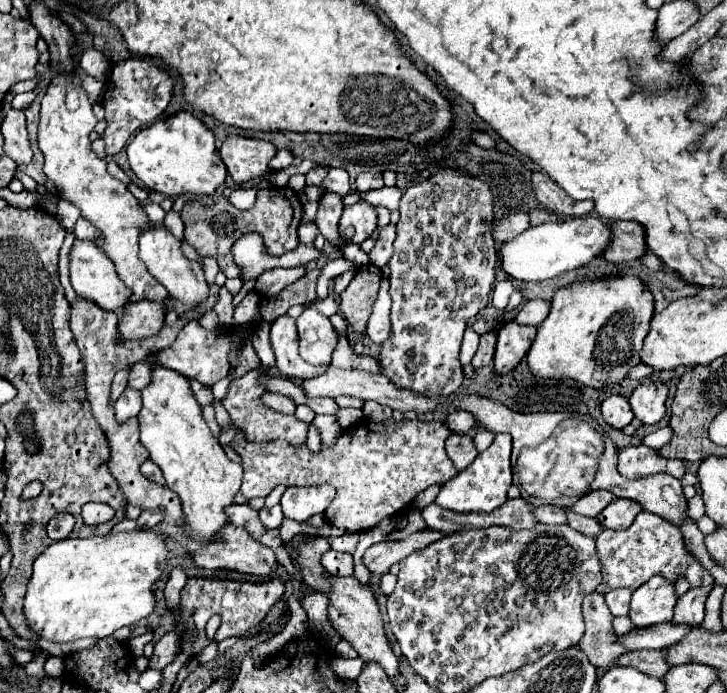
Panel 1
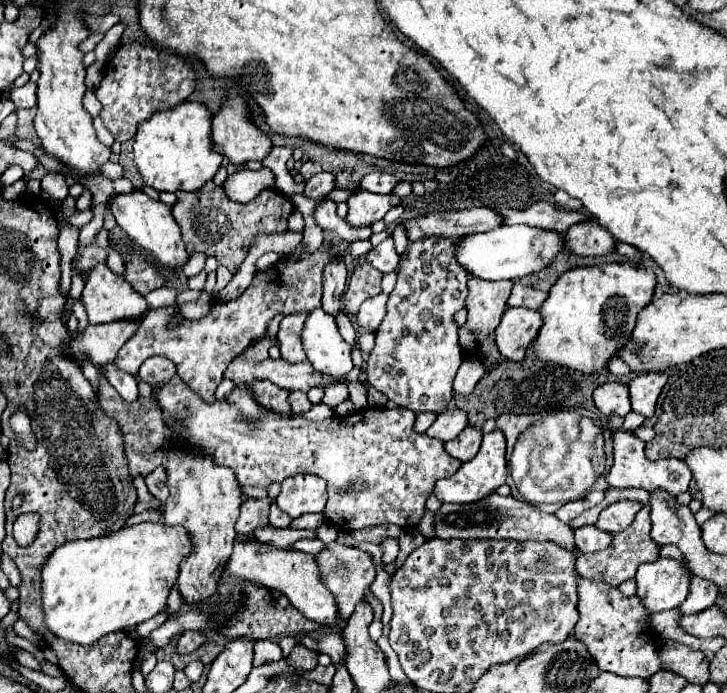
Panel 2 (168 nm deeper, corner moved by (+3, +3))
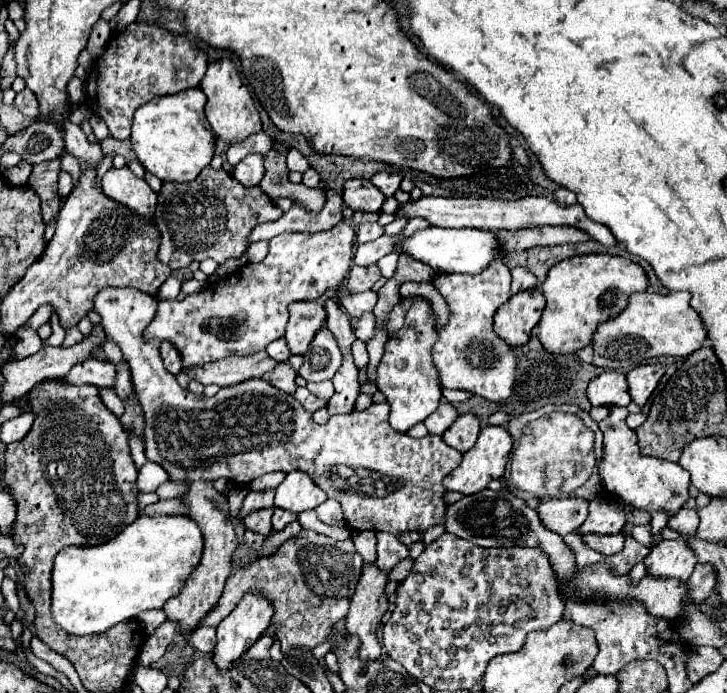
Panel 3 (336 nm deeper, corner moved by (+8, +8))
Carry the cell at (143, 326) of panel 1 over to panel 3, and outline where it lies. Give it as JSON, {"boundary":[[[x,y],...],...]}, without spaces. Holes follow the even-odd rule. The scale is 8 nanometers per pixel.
{"boundary":[[[94,325],[92,333],[88,337],[84,337],[84,343],[76,343],[76,347],[44,347],[38,353],[26,357],[26,359],[18,359],[18,361],[6,361],[4,363],[4,389],[2,389],[2,403],[14,401],[24,397],[36,383],[44,381],[44,379],[56,379],[56,377],[64,377],[76,363],[86,361],[92,355],[92,347],[102,347],[102,343],[106,341],[106,333],[100,325]]]}

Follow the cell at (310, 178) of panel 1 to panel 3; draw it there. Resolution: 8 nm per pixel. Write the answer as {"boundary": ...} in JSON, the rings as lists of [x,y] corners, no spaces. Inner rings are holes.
{"boundary":[[[294,147],[288,151],[286,161],[288,161],[288,169],[290,169],[290,171],[300,171],[300,173],[304,173],[306,169],[310,169],[306,157],[304,157],[298,149],[294,149]]]}

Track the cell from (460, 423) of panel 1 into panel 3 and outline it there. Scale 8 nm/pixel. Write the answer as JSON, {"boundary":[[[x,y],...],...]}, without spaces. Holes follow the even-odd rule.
{"boundary":[[[440,403],[440,407],[424,419],[424,425],[426,425],[428,433],[442,435],[456,421],[456,417],[458,417],[458,413],[450,403]]]}

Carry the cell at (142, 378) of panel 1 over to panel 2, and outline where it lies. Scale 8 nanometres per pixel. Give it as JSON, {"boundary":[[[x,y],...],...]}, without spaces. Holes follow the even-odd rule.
{"boundary":[[[153,356],[145,360],[139,368],[139,378],[151,386],[165,384],[165,380],[171,380],[175,376],[175,364],[169,362],[165,356]]]}

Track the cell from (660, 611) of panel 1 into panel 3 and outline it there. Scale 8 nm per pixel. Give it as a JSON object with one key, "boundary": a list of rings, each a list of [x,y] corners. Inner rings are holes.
{"boundary":[[[660,541],[650,549],[650,555],[644,557],[644,565],[648,575],[660,579],[676,579],[686,583],[694,571],[696,555],[692,549],[682,541]]]}

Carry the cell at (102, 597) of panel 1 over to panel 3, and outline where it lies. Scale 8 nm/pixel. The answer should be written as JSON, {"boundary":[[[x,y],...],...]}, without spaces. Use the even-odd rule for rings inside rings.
{"boundary":[[[140,515],[134,523],[130,523],[120,535],[116,535],[116,539],[110,539],[108,543],[96,545],[96,547],[64,547],[56,559],[54,559],[54,569],[52,569],[52,617],[56,621],[58,627],[62,627],[66,633],[70,635],[92,635],[92,633],[102,633],[110,627],[114,627],[120,621],[128,621],[134,619],[138,613],[146,611],[146,609],[156,609],[162,607],[170,597],[178,595],[184,579],[190,575],[190,571],[198,565],[202,555],[202,531],[198,529],[198,525],[188,519],[186,515],[156,515],[156,517],[148,517],[148,515]]]}

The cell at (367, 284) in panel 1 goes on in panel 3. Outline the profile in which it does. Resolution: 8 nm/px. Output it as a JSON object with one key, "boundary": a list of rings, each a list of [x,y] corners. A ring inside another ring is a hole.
{"boundary":[[[354,265],[350,269],[350,275],[346,279],[346,291],[348,293],[362,293],[362,291],[368,291],[372,289],[372,285],[380,279],[380,271],[376,265],[370,265],[370,267],[358,267]]]}

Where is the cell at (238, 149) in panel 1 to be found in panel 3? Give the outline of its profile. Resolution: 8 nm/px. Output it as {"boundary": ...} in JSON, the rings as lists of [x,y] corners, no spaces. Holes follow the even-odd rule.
{"boundary":[[[230,59],[210,63],[204,79],[200,81],[200,89],[208,97],[206,119],[212,127],[212,131],[216,133],[216,137],[222,139],[224,143],[228,143],[228,145],[238,143],[240,139],[246,139],[248,135],[262,129],[262,121],[260,121],[258,111],[256,111],[256,105],[254,105],[248,89],[244,87],[244,83],[242,83],[242,79],[240,79],[240,75]]]}

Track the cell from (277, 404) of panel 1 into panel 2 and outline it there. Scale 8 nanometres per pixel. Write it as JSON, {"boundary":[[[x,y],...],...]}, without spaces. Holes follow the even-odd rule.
{"boundary":[[[291,392],[291,408],[293,408],[295,414],[307,412],[307,410],[311,410],[311,406],[313,404],[309,402],[309,398],[307,398],[305,392]]]}

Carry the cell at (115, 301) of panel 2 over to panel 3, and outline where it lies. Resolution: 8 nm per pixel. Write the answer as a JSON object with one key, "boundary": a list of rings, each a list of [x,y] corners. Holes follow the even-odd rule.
{"boundary":[[[104,287],[94,295],[94,309],[102,317],[102,327],[108,337],[120,347],[124,359],[130,363],[134,391],[144,409],[146,431],[146,457],[162,465],[172,481],[196,481],[196,479],[228,479],[236,485],[248,485],[256,477],[270,471],[304,471],[312,481],[326,491],[328,497],[336,499],[342,505],[344,521],[350,529],[356,531],[388,531],[392,535],[402,531],[424,531],[430,525],[444,521],[446,503],[442,495],[442,479],[448,471],[456,469],[462,461],[462,455],[448,447],[442,437],[426,435],[414,439],[406,433],[400,433],[388,423],[388,403],[372,403],[364,411],[352,411],[348,415],[332,415],[324,425],[312,421],[312,415],[296,403],[288,393],[278,391],[264,379],[250,379],[238,385],[230,385],[218,391],[214,397],[192,395],[188,389],[176,383],[176,375],[168,373],[162,365],[158,345],[160,341],[144,341],[142,331],[156,315],[156,303],[152,295],[144,295],[136,289]]]}

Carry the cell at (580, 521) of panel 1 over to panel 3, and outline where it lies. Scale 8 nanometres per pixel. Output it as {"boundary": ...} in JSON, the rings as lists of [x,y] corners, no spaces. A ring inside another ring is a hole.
{"boundary":[[[614,533],[614,535],[582,535],[582,541],[590,549],[594,549],[602,555],[614,555],[624,547],[624,537],[620,533]]]}

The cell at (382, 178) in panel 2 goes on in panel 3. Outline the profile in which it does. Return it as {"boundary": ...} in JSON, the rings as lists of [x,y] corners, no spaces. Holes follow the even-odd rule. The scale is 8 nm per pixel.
{"boundary":[[[380,171],[380,173],[376,173],[372,179],[370,179],[386,197],[392,197],[396,191],[398,191],[398,187],[400,187],[400,181],[402,181],[402,177],[398,175],[398,173],[388,173],[388,171]]]}

